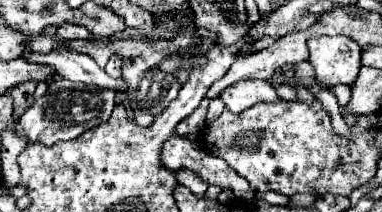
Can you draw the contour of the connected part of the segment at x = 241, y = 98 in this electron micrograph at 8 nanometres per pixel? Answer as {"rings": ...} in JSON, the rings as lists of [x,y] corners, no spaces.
{"rings":[[[242,81],[230,85],[222,95],[222,101],[232,113],[242,113],[254,103],[276,103],[282,101],[276,89],[268,81]]]}

